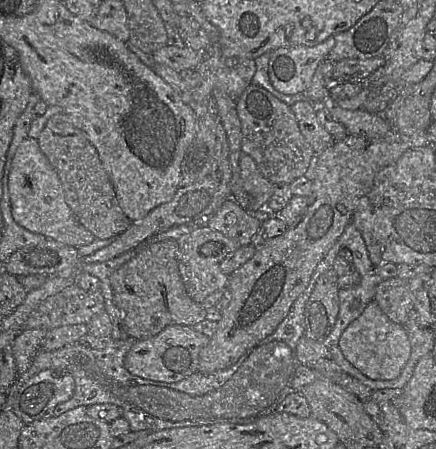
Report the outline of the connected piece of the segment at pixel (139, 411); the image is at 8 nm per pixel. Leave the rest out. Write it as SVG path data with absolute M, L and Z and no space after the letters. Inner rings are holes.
M349 223L327 255L319 262L308 286L295 300L288 315L279 324L277 329L248 350L229 368L212 373L196 372L181 381L173 383L142 379L130 374L124 366L125 356L136 340L133 338L127 338L126 340L114 340L111 338L107 340L107 345L102 350L89 349L79 343L69 344L54 351L41 350L34 358L27 375L34 375L42 370L50 369L57 373L68 373L73 377L75 382L73 396L69 400L54 407L52 411L53 417L57 417L78 407L88 407L97 404L114 404L122 408L122 417L127 420L130 425L130 430L132 431L161 431L170 428L201 426L219 422L236 424L252 422L261 416L276 411L282 400L290 393L295 392L292 386L292 380L297 367L301 364L296 355L296 347L300 338L303 337L305 333L305 305L320 275L333 269L335 258L342 248L350 250L354 258L356 255L361 255L361 260L364 254L369 255L361 233L353 223Z

